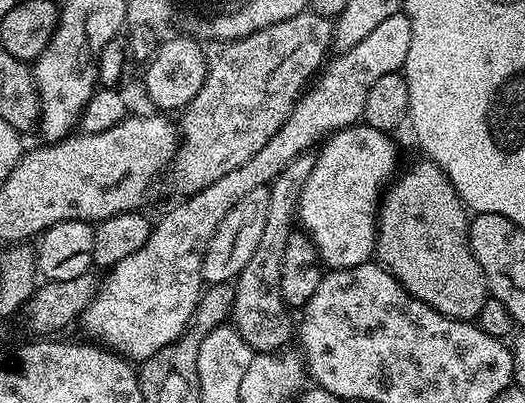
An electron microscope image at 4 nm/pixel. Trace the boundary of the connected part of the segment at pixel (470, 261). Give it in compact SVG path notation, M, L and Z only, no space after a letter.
M420 159L406 172L404 169L382 195L377 217L376 259L412 296L419 298L419 302L439 310L444 316L476 321L479 310L483 310L485 297L489 295L489 286L469 245L470 213L441 167L434 160Z

